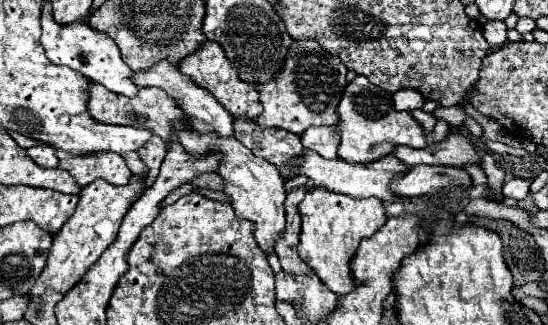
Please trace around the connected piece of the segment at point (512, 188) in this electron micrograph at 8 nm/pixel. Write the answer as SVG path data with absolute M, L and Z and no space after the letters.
M513 178L503 184L503 194L513 196L515 200L523 200L529 194L529 186L531 186L531 182L521 180L521 178Z

